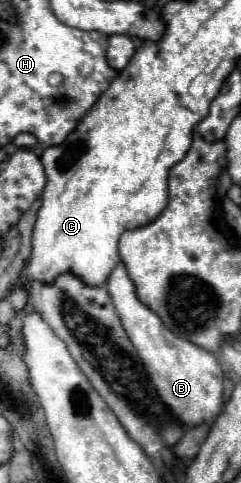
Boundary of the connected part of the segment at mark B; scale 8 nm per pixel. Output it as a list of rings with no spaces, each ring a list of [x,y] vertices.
[[[118,263],[118,267],[108,277],[106,289],[162,403],[166,403],[166,407],[170,407],[170,411],[174,411],[174,415],[178,415],[178,419],[182,419],[186,427],[196,427],[198,423],[214,423],[224,405],[224,375],[216,355],[172,333],[156,313],[152,313],[144,303],[140,303],[134,291],[134,283],[130,281],[122,263]]]

